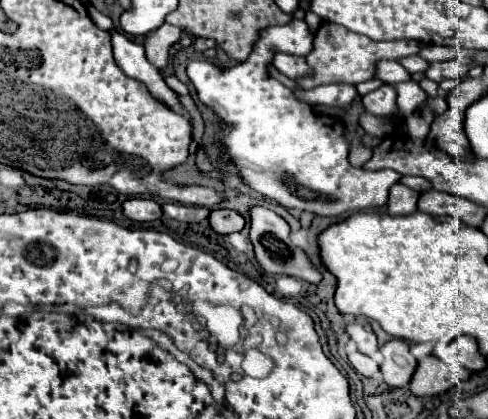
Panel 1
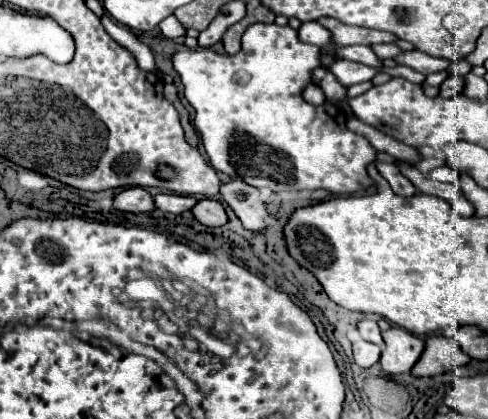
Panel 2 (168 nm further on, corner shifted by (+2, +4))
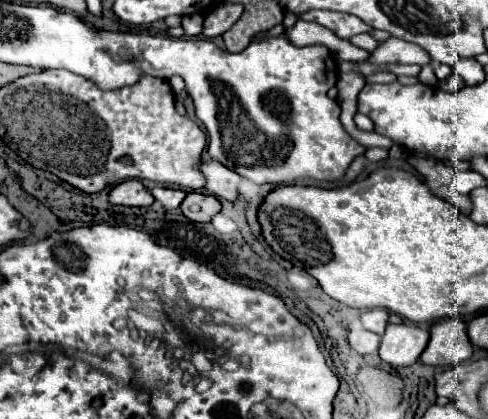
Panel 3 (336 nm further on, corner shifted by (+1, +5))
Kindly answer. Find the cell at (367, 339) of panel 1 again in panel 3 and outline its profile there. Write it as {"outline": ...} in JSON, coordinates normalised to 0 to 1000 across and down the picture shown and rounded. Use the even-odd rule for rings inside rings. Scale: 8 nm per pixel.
{"outline":[[[754,740],[742,749],[742,778],[775,802],[787,797],[791,783],[791,764],[795,764],[795,745],[791,740]]]}

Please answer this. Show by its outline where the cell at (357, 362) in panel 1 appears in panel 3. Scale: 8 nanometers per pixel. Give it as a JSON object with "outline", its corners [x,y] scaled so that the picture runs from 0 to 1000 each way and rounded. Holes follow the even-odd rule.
{"outline":[[[725,778],[717,788],[717,797],[713,797],[713,816],[734,845],[762,845],[779,826],[779,802],[762,797],[762,792],[754,792],[754,788],[738,783],[738,778]]]}

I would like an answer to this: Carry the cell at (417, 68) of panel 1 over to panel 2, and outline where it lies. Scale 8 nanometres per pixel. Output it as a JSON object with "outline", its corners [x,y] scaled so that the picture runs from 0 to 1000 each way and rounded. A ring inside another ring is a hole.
{"outline":[[[797,103],[797,107],[760,107],[760,117],[773,126],[777,141],[805,141],[822,126],[822,117],[805,103]]]}

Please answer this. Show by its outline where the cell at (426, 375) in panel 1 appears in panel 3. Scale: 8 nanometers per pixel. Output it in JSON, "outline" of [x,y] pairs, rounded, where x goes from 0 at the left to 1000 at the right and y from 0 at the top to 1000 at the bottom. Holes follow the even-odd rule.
{"outline":[[[902,764],[881,783],[881,816],[861,850],[877,874],[930,874],[967,850],[967,821],[951,764]]]}

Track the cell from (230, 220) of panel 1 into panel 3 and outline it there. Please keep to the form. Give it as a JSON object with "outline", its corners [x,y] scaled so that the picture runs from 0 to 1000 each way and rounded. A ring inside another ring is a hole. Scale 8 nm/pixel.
{"outline":[[[389,458],[369,487],[369,501],[393,530],[430,530],[451,506],[451,482],[422,458]]]}

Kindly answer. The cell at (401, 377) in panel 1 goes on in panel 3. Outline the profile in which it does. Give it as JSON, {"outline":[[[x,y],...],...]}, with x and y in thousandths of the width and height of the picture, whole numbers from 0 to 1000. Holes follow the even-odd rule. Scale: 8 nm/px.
{"outline":[[[799,773],[779,816],[779,854],[803,874],[844,874],[877,821],[881,797],[848,773]]]}

